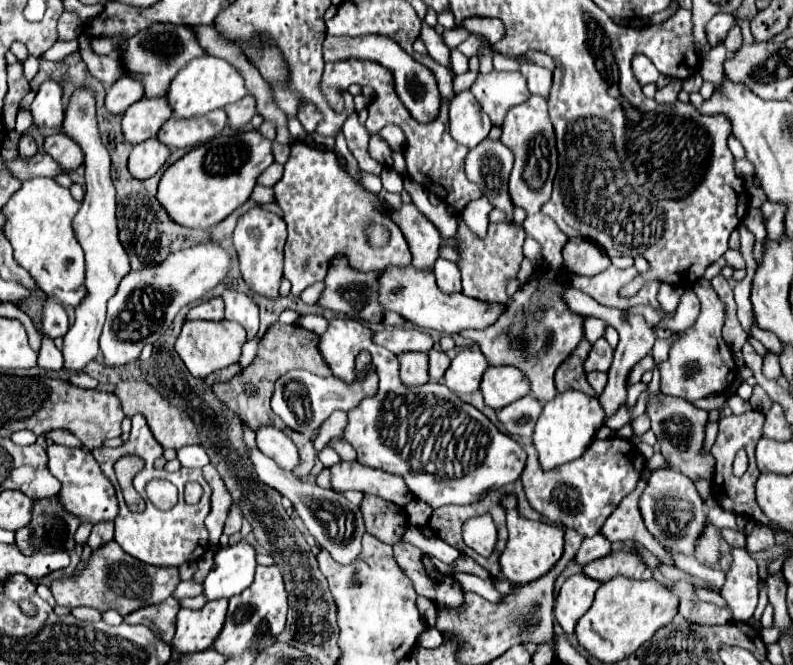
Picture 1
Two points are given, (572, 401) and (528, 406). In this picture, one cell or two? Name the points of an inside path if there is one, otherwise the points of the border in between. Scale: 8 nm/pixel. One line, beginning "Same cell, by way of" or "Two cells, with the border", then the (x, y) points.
Two cells, with the border (533, 443), (532, 436), (536, 424), (538, 423), (538, 418), (540, 418), (540, 414), (542, 413), (543, 405)

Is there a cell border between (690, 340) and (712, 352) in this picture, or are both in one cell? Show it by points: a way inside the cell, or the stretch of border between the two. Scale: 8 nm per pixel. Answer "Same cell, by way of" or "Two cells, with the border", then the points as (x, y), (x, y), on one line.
Same cell, by way of (701, 347)

